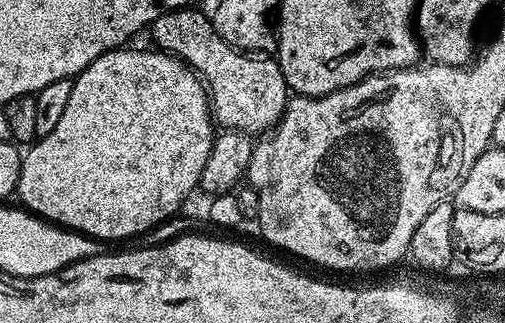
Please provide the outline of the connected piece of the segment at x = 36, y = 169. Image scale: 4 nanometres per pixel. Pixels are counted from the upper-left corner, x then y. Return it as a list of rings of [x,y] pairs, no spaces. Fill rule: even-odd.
[[[119,48],[92,60],[88,68],[84,68],[74,79],[72,84],[72,97],[64,107],[64,113],[56,128],[48,132],[48,136],[37,139],[29,147],[30,151],[22,154],[22,167],[16,198],[21,205],[32,214],[55,224],[66,227],[67,230],[78,231],[89,238],[109,240],[108,238],[134,238],[137,234],[145,235],[161,226],[162,223],[173,219],[178,209],[186,202],[186,197],[195,189],[199,189],[204,172],[204,164],[208,164],[210,153],[214,147],[216,137],[216,123],[212,117],[208,91],[201,78],[186,65],[185,62],[175,58],[173,54],[164,54],[157,48],[150,50],[130,50]]]

